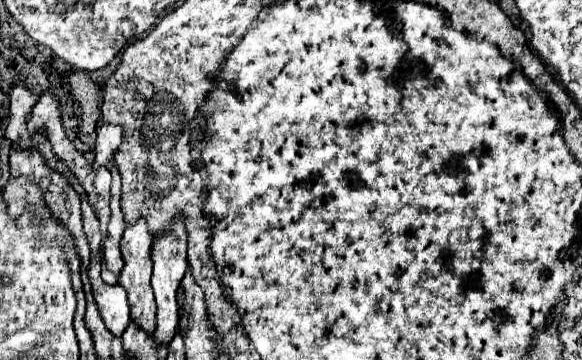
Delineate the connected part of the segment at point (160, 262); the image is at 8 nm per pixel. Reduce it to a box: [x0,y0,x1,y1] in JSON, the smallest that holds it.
[152,219,186,343]

